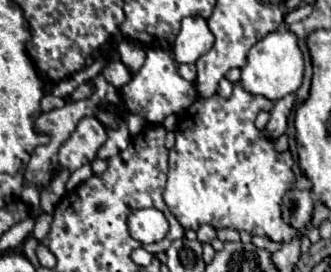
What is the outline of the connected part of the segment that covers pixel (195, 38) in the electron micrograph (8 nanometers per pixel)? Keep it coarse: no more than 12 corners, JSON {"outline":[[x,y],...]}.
{"outline":[[184,18],[176,62],[194,64],[214,44],[204,18]]}

